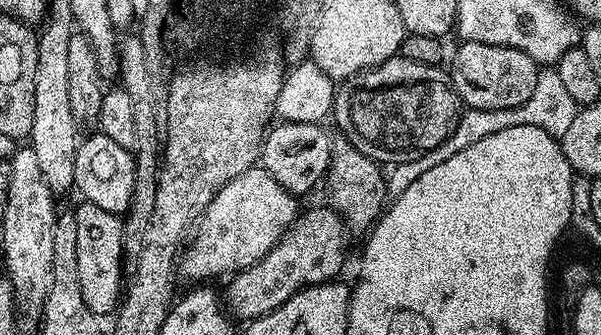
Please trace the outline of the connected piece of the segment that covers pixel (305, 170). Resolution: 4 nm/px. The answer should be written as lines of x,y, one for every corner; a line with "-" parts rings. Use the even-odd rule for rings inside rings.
278,121
266,133
260,150
260,165
284,188
287,193
302,196
317,185
322,185
333,158
334,139
329,139
325,126
315,123

